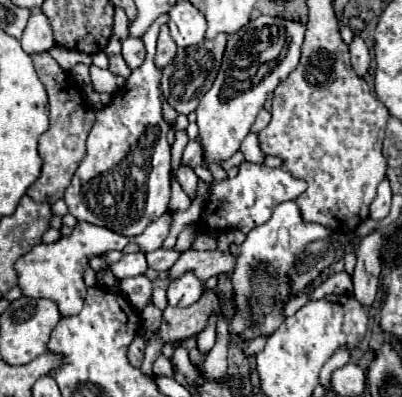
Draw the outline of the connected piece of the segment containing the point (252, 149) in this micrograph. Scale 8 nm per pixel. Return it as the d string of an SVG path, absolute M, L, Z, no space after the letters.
M249 133L249 135L245 137L245 141L243 141L243 145L241 145L241 153L245 155L245 161L257 163L257 165L261 165L261 163L265 161L265 157L267 157L267 155L263 153L261 145L259 145L257 133Z

